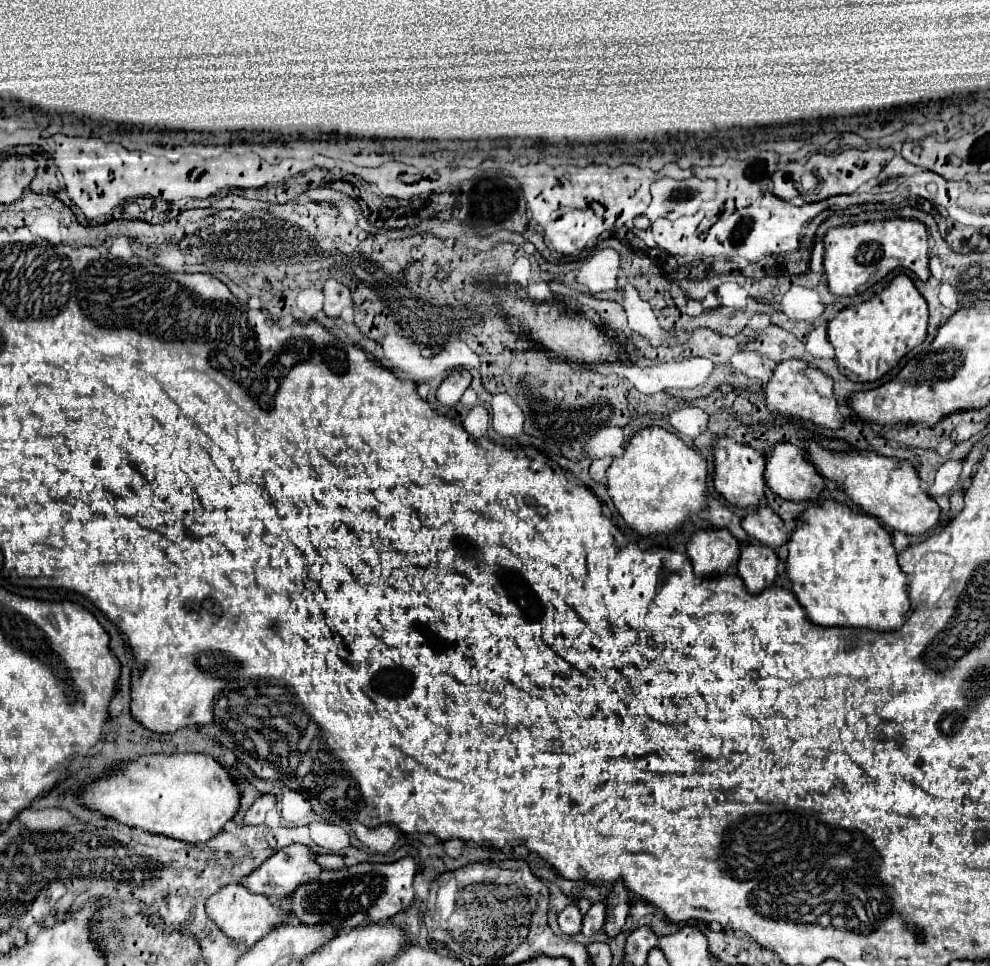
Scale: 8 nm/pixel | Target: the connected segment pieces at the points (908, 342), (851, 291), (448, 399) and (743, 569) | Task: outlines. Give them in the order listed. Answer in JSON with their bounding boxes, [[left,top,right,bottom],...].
[[827,275,927,383],[825,219,931,295],[437,369,471,407],[737,543,777,593]]

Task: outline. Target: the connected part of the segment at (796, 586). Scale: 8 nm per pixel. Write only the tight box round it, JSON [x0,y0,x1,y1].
[787,499,911,631]

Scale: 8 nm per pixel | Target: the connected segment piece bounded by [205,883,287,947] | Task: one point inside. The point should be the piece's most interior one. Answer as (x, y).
(240, 914)

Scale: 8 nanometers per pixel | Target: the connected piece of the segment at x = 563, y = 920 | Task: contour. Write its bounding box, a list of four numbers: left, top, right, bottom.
[559,903,581,935]

